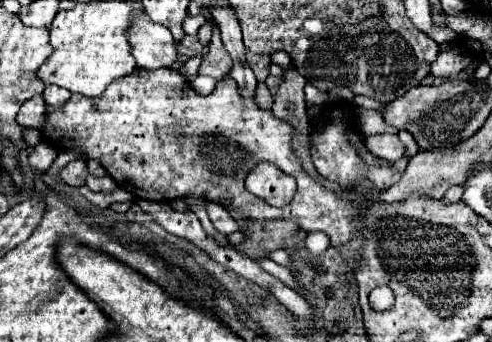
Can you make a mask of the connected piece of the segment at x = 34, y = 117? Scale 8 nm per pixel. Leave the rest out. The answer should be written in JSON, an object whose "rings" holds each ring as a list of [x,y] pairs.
{"rings":[[[35,95],[27,103],[21,105],[21,113],[17,115],[17,123],[23,127],[43,129],[43,111],[45,111],[45,101],[41,95]]]}

